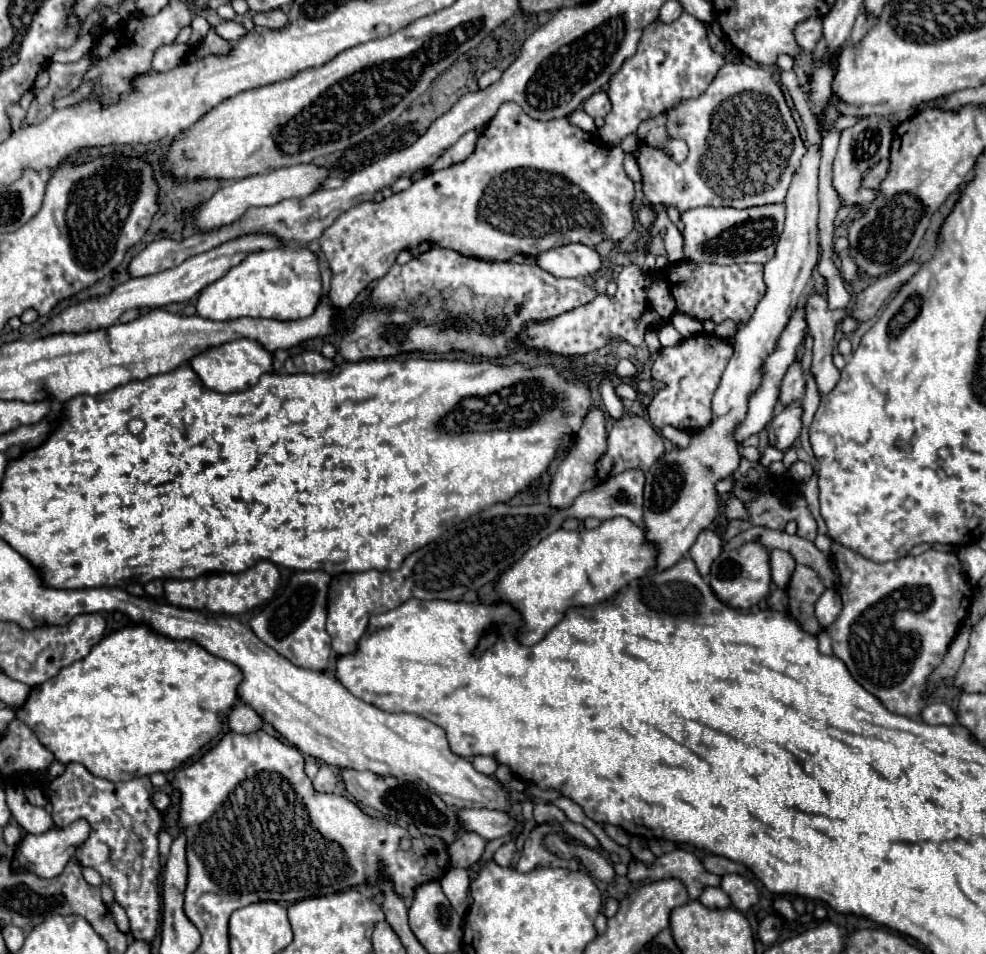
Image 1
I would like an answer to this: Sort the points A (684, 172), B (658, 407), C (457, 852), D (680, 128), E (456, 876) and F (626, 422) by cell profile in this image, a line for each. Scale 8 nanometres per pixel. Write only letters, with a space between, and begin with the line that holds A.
A D
B
C
E
F

